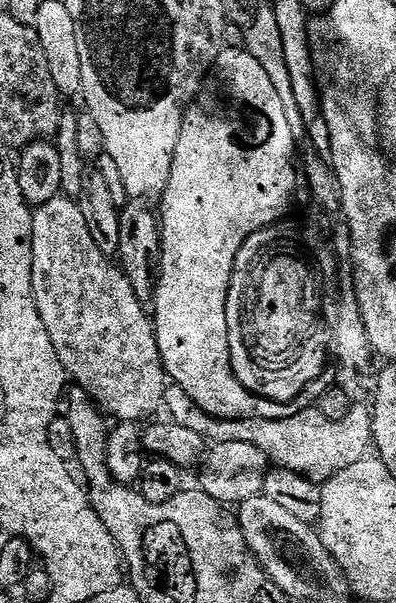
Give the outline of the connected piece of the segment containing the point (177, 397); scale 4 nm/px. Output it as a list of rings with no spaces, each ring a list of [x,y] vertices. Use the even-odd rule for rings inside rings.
[[[176,384],[165,389],[163,408],[176,424],[194,431],[209,444],[244,442],[254,445],[277,468],[296,471],[317,485],[326,484],[340,471],[347,470],[367,456],[367,447],[373,444],[373,416],[369,406],[356,401],[349,414],[340,420],[328,419],[318,407],[295,410],[288,419],[220,420],[208,415]]]

